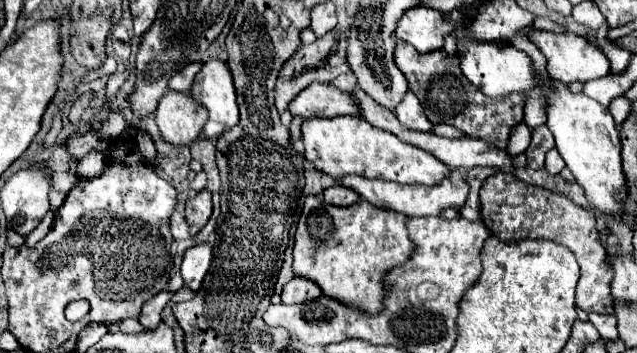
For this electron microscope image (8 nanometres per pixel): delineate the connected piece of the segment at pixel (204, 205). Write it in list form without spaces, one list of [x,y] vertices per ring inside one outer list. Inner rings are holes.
[[[205,189],[197,195],[193,195],[187,201],[187,223],[189,223],[189,231],[191,235],[197,235],[209,221],[211,213],[213,213],[213,203],[211,203],[211,193]]]

